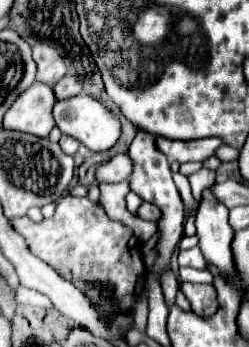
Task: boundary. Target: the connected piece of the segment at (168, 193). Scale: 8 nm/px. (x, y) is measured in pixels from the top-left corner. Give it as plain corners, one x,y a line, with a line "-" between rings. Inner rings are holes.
139,131
129,147
129,157
135,161
135,169
129,177
129,183
131,183
131,191
135,191
139,197
143,197
143,201
149,201
153,205
157,205
161,211
163,211
163,217
161,221
157,223
159,231
161,231
161,241
157,245
159,249
159,259
157,263
153,265
151,273
155,277
159,277
159,273
163,269
169,267
169,257
177,245
177,241
181,239
183,235
183,215
185,215
185,209
183,209
183,201
179,197
179,191
173,183
173,177
171,177
171,169
169,169
169,163
167,163
167,157
157,149
155,145
155,137
147,131

